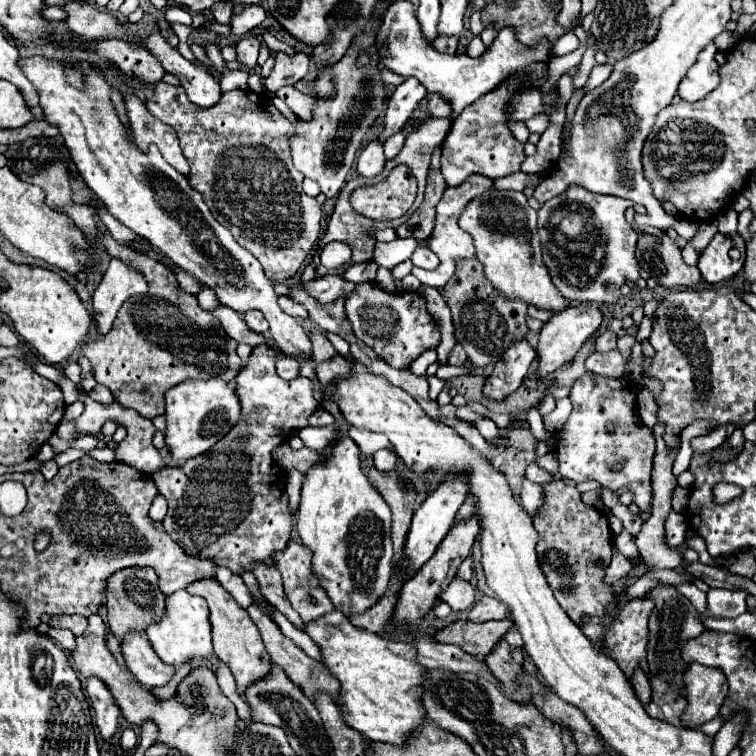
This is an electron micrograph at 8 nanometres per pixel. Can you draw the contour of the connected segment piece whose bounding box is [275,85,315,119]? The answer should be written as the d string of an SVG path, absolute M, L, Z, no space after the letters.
M289 85L277 89L275 95L277 95L279 99L283 99L285 105L287 105L297 117L305 117L305 119L311 117L311 109L313 109L313 103L315 103L313 97L303 95L303 93L299 93L295 87L289 87Z

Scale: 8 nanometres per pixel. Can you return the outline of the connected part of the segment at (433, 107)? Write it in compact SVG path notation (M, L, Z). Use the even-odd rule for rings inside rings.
M433 95L429 101L429 111L431 115L437 115L437 117L449 117L451 103L447 103L447 99L439 99L439 95Z

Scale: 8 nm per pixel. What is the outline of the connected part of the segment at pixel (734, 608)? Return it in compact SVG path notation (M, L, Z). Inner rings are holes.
M711 589L707 593L707 615L711 617L739 617L747 611L747 591Z

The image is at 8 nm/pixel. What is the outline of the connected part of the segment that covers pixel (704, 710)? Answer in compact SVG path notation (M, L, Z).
M693 663L687 671L687 711L683 727L695 729L711 721L727 695L727 679L719 669Z

